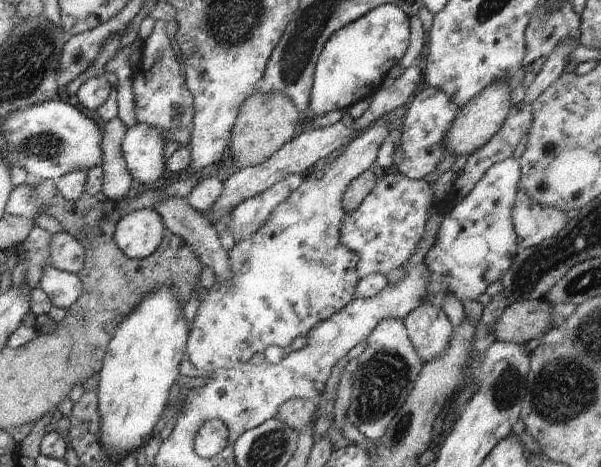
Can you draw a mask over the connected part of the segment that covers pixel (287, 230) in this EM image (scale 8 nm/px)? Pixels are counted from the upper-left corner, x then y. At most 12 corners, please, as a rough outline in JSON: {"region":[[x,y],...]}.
{"region":[[375,121],[228,252],[185,358],[232,369],[354,299],[342,198]]}

